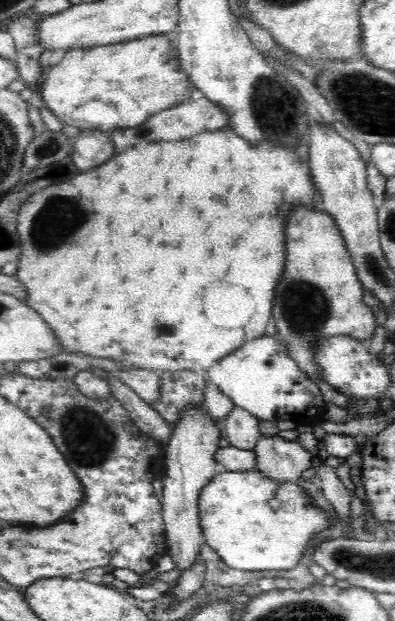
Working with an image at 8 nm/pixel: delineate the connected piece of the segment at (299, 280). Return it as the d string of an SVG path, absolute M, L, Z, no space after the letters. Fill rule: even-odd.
M300 205L300 206L306 206L307 209L316 209L316 213L300 213L300 217L296 217L296 225L292 225L292 229L285 229L286 233L286 249L287 249L287 257L286 257L286 265L284 265L284 273L282 277L280 277L280 281L276 283L276 289L275 289L275 301L273 304L273 322L275 323L276 329L278 329L278 335L280 335L280 339L282 339L283 344L286 345L286 349L288 350L288 356L296 362L296 365L300 368L300 371L302 373L306 373L310 379L316 379L316 381L320 381L320 377L323 377L323 369L320 369L319 365L316 364L316 345L319 344L321 340L328 340L330 337L339 337L339 336L345 336L345 337L351 337L351 339L358 339L358 341L364 341L364 339L370 339L370 337L374 337L376 335L376 329L378 329L378 321L376 321L376 315L374 315L374 311L372 311L372 308L364 303L362 300L362 297L364 297L364 288L362 285L362 282L360 282L359 277L356 273L356 268L354 267L354 264L352 261L350 261L350 254L348 253L345 241L343 240L343 237L341 236L339 228L336 226L336 222L332 221L332 218L330 218L330 215L320 212L320 209L317 207L307 207L307 205Z

